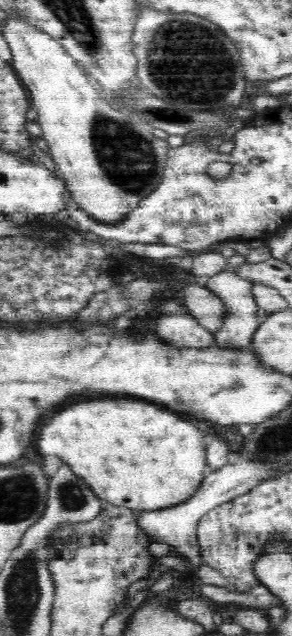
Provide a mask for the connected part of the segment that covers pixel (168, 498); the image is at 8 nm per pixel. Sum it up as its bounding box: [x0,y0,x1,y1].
[38,401,208,512]

